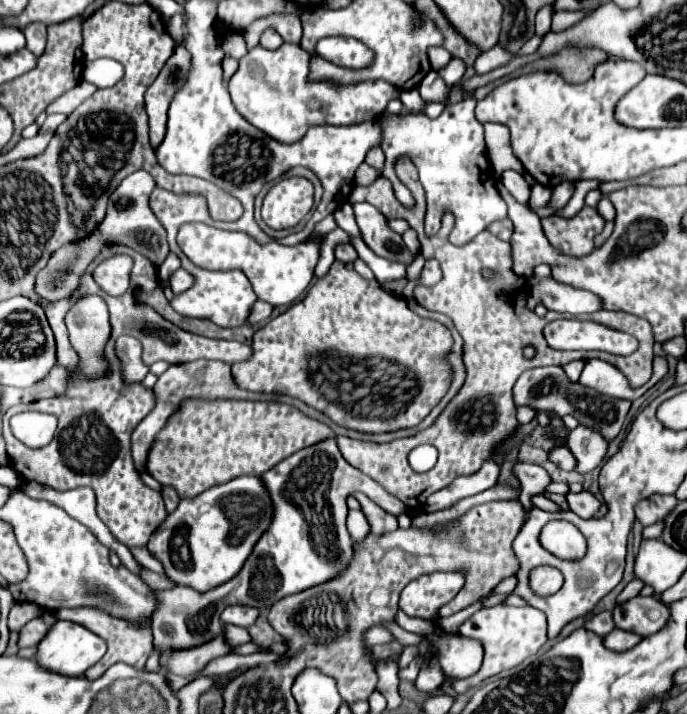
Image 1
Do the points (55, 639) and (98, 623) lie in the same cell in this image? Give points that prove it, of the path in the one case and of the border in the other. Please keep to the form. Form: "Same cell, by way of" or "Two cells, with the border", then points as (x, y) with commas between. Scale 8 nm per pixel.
Two cells, with the border (58, 620), (69, 620), (83, 625), (83, 627), (86, 627), (105, 641), (107, 650)

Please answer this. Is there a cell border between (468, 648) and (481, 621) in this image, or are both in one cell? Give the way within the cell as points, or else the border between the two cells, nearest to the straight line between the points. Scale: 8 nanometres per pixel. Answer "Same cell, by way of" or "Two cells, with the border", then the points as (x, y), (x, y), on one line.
Two cells, with the border (445, 675), (453, 676), (454, 678), (470, 677), (480, 669), (483, 662), (484, 651), (481, 643), (476, 639), (469, 639), (458, 634)

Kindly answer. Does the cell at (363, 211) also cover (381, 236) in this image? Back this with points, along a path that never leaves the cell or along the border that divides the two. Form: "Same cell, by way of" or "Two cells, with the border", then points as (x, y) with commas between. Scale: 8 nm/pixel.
Same cell, by way of (371, 217)

